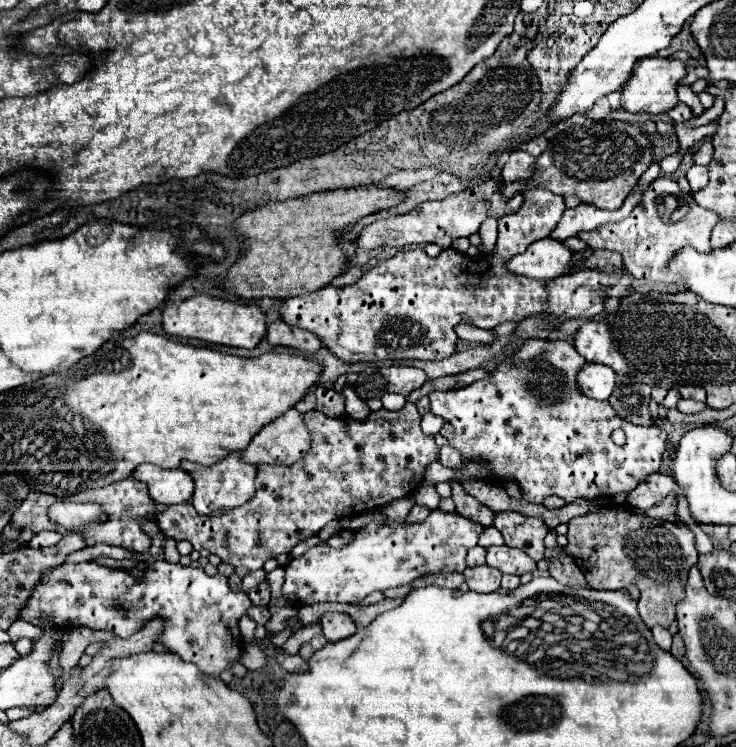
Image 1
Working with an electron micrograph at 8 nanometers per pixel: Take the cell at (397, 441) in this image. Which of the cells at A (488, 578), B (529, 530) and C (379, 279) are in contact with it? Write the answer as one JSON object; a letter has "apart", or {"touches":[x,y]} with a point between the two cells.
{"A":"apart","B":"apart","C":"apart"}

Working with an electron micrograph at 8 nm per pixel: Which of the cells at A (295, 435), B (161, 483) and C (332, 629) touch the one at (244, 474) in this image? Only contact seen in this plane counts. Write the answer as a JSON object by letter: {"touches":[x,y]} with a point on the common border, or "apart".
{"A":{"touches":[247,461]},"B":{"touches":[192,479]},"C":"apart"}

